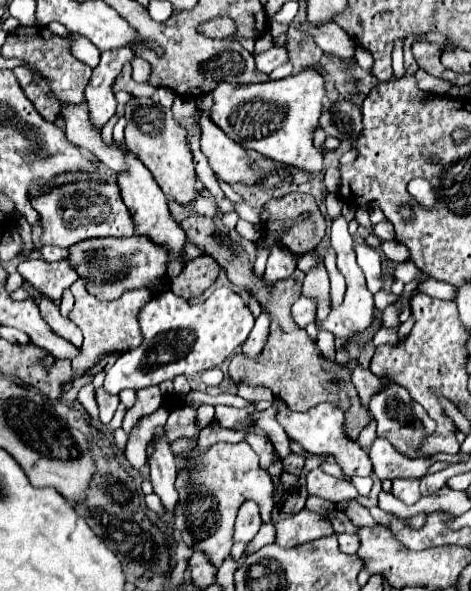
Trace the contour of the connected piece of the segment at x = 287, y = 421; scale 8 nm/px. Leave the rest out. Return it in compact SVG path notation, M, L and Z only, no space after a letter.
M319 403L317 407L313 407L313 409L305 411L305 413L293 413L287 407L283 407L283 409L279 409L277 419L281 421L281 425L287 431L287 435L293 437L297 443L301 443L301 447L307 453L335 457L335 461L341 467L343 475L351 477L351 475L363 475L363 473L371 473L373 471L369 455L353 439L347 437L345 429L343 429L345 415L343 415L343 411L337 405L333 405L333 403Z

